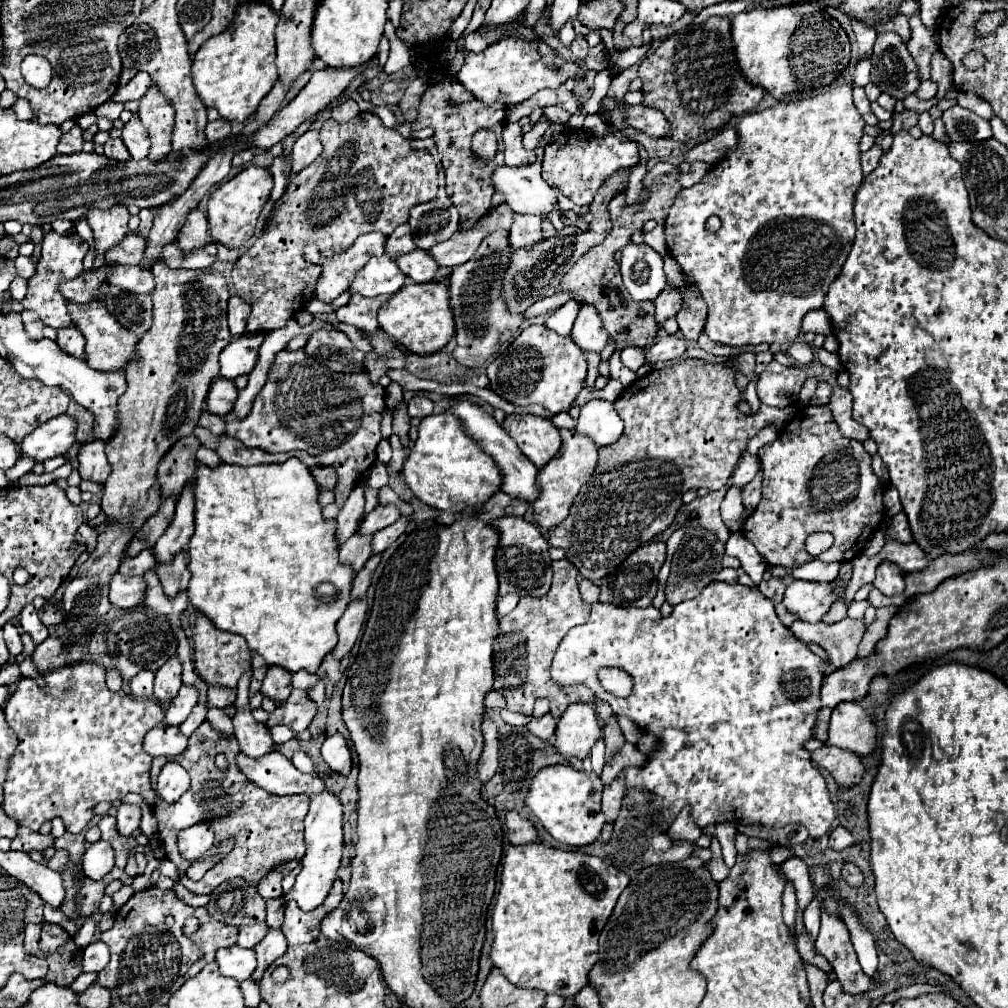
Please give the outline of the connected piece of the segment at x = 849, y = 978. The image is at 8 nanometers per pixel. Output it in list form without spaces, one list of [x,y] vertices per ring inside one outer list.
[[[830,912],[822,914],[822,926],[816,938],[816,950],[824,958],[828,958],[844,992],[864,994],[872,990],[872,978],[868,978],[862,972],[854,946],[850,942],[848,928],[838,916]]]

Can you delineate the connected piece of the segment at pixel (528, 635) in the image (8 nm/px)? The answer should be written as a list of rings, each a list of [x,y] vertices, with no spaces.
[[[568,560],[552,562],[552,586],[546,596],[540,598],[520,598],[518,606],[502,616],[500,622],[500,634],[494,642],[494,690],[500,692],[506,698],[506,708],[510,712],[520,714],[532,714],[534,702],[538,698],[550,700],[550,714],[558,720],[564,710],[570,704],[576,702],[594,703],[596,713],[602,722],[606,722],[612,716],[610,705],[600,699],[594,698],[594,694],[586,686],[558,686],[550,678],[550,662],[554,658],[554,650],[560,646],[566,632],[574,626],[586,624],[590,616],[590,606],[586,606],[578,592],[578,570]]]

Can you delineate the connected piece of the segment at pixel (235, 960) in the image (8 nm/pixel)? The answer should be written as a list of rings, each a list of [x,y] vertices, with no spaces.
[[[230,946],[230,948],[222,948],[216,952],[216,962],[220,964],[222,974],[242,982],[252,976],[252,972],[256,968],[256,954],[254,954],[254,950]]]

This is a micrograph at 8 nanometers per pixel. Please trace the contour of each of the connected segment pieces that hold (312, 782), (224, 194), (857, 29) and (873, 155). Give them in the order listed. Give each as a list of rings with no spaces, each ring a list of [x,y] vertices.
[[[270,752],[266,758],[250,758],[238,754],[238,768],[254,784],[274,794],[320,794],[326,790],[316,772],[302,774],[280,752]]]
[[[252,164],[232,180],[222,184],[218,190],[214,190],[214,194],[208,200],[208,224],[212,238],[228,248],[240,248],[248,238],[252,238],[258,224],[258,216],[272,194],[272,188],[272,172],[268,168]]]
[[[852,22],[852,28],[854,28],[854,34],[856,34],[856,42],[858,42],[858,60],[872,56],[874,38],[878,36],[876,30],[870,30],[870,28],[866,28],[864,24],[858,24],[858,22]]]
[[[872,146],[868,152],[862,154],[862,170],[864,170],[864,174],[870,174],[878,166],[878,158],[880,156],[882,156],[882,148],[880,146]]]

